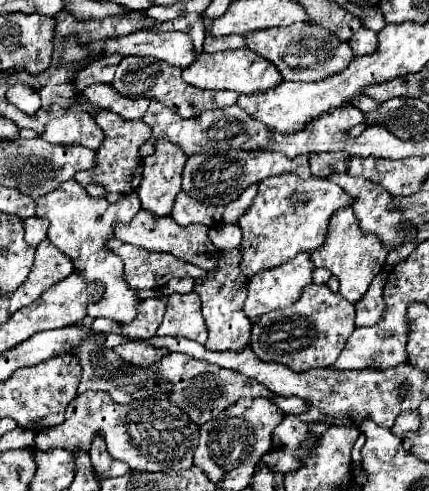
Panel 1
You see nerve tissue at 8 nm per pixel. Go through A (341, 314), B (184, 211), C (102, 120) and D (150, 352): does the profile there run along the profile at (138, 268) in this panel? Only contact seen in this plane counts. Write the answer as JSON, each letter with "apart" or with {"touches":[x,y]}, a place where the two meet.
{"A":"apart","B":"apart","C":"apart","D":"apart"}

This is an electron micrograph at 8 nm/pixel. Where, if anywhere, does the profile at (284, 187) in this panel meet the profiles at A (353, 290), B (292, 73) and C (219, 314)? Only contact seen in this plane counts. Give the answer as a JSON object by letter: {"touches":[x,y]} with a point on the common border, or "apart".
{"A":{"touches":[328,228]},"B":"apart","C":{"touches":[239,264]}}

